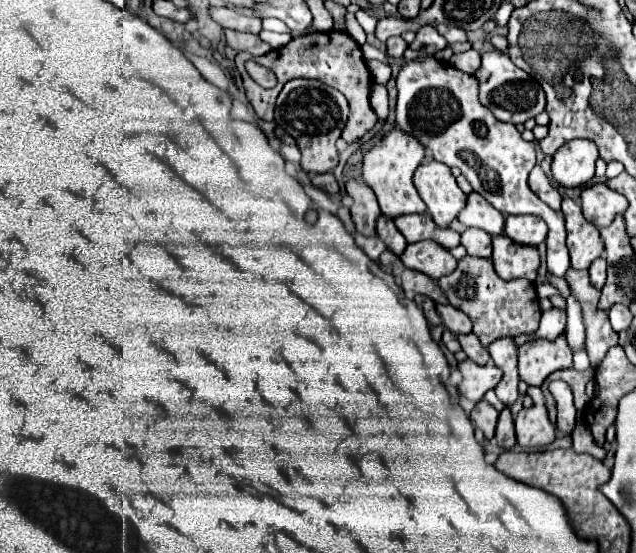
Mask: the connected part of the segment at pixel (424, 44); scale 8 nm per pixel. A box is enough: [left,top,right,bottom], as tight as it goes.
[409,25,447,55]

